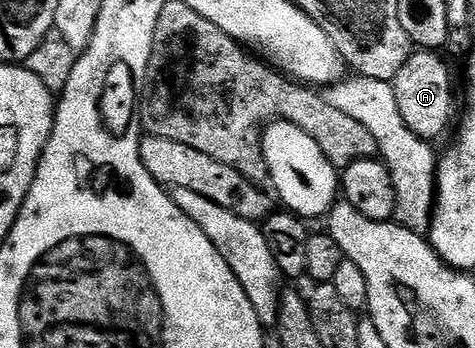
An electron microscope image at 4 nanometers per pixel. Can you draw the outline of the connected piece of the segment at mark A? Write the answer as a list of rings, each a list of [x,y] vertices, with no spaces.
[[[414,50],[407,65],[399,69],[391,84],[395,89],[399,113],[403,121],[407,121],[407,129],[411,129],[415,137],[426,141],[439,138],[453,119],[453,79],[449,76],[448,65],[439,56],[437,51]]]

